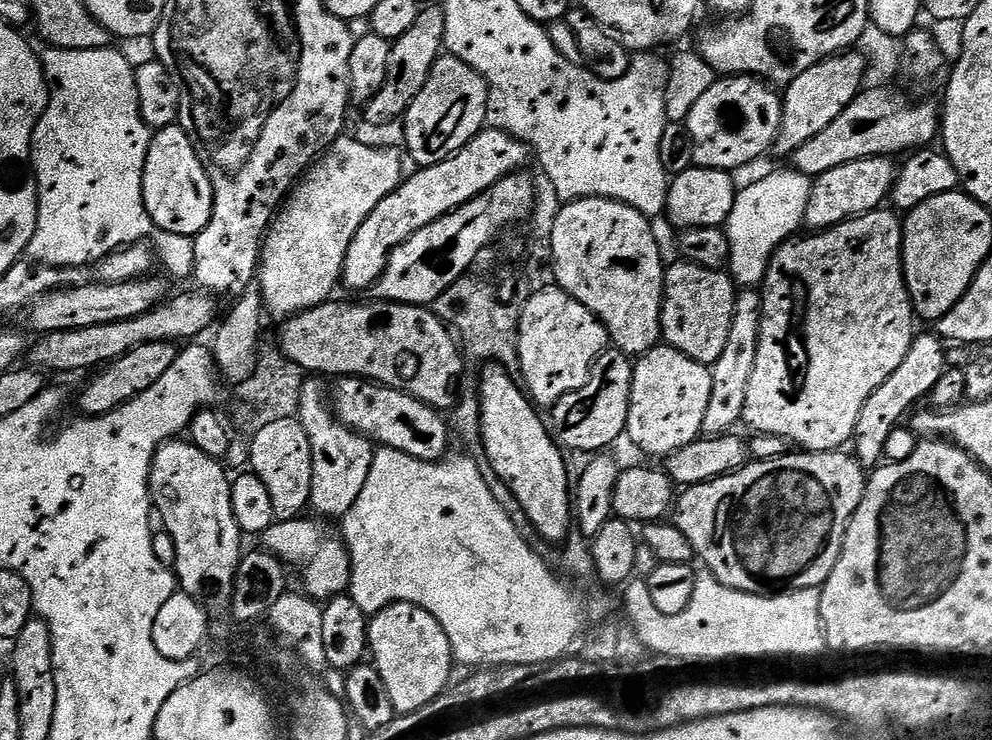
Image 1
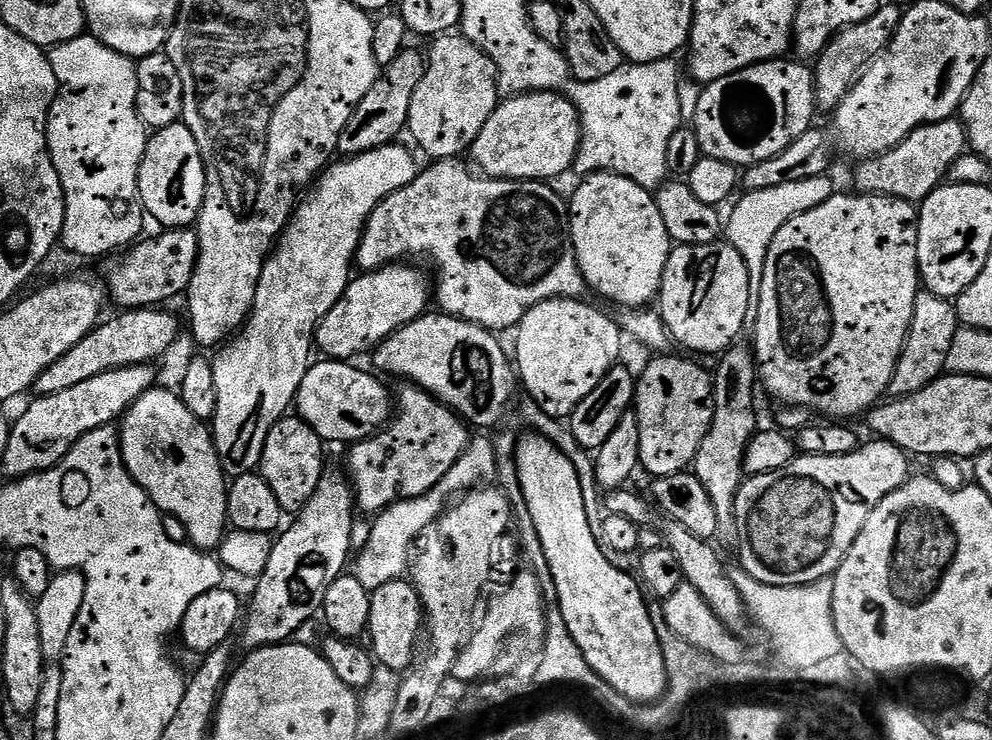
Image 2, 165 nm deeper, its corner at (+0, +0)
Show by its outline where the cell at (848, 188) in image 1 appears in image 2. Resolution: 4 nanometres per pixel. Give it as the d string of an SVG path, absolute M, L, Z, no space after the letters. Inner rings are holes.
M959 119L939 120L936 124L923 124L914 129L908 137L896 148L884 152L881 156L872 156L868 160L859 161L856 167L857 193L866 196L893 196L899 200L911 200L922 202L934 189L948 180L948 172L958 162L958 158L964 155L968 148L968 131L964 129Z

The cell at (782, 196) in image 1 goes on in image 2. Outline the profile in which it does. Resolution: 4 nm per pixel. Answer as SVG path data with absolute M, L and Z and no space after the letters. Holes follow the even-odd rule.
M825 174L814 178L802 178L802 182L786 182L786 186L772 186L770 190L758 192L745 191L744 197L726 216L727 243L742 254L742 262L746 262L746 270L750 274L750 306L746 310L746 325L755 325L758 318L758 302L762 294L762 274L766 270L766 254L770 254L770 242L790 222L790 218L798 218L798 214L806 214L806 210L814 210L814 206L822 206L834 194L831 175Z

